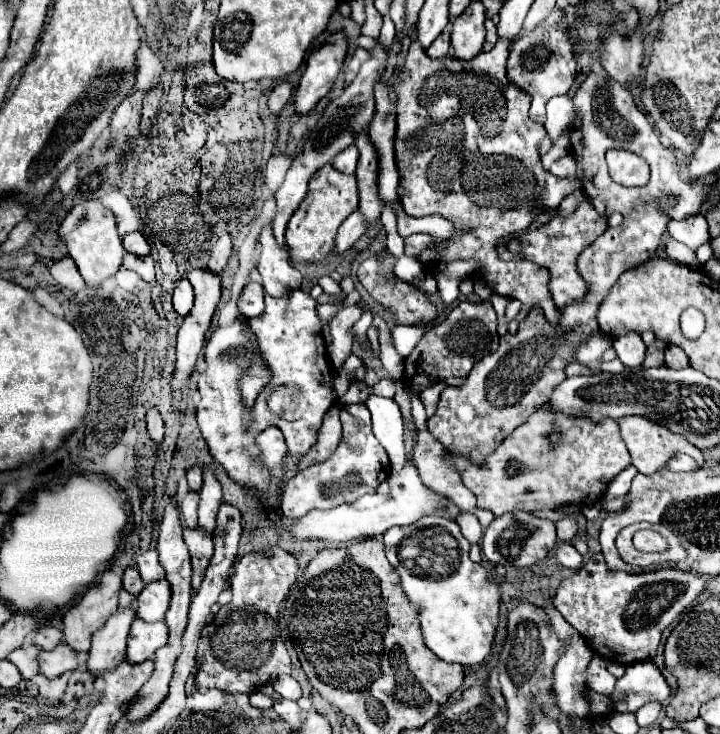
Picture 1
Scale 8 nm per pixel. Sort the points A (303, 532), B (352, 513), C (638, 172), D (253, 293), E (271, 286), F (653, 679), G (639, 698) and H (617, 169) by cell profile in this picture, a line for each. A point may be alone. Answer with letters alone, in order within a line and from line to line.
A B
C H
D
E
F G

